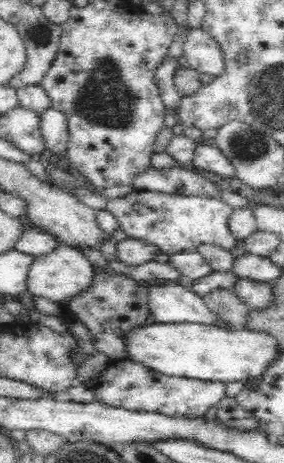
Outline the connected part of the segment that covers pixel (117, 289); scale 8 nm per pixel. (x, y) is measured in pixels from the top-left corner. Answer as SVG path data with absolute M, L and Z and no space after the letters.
M94 266L94 277L91 286L83 292L73 295L66 302L67 310L76 314L77 320L85 324L93 339L97 352L105 354L112 360L125 358L123 337L127 331L150 323L150 312L147 307L148 287L115 271Z

